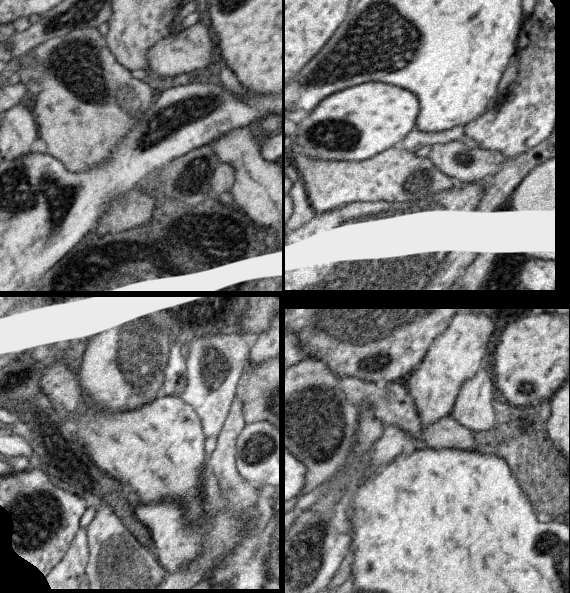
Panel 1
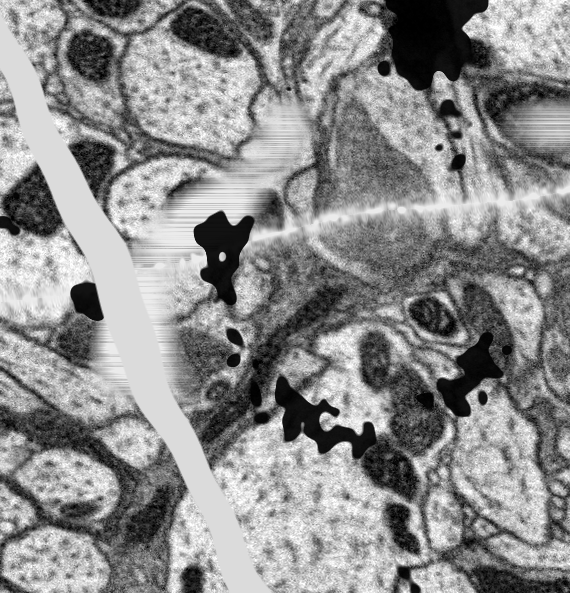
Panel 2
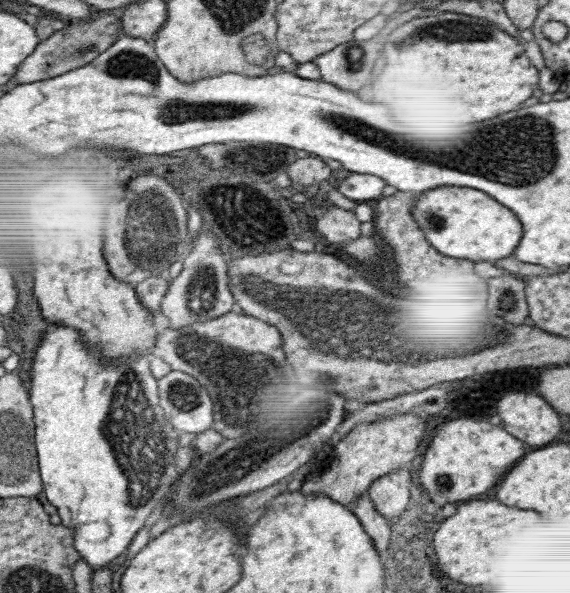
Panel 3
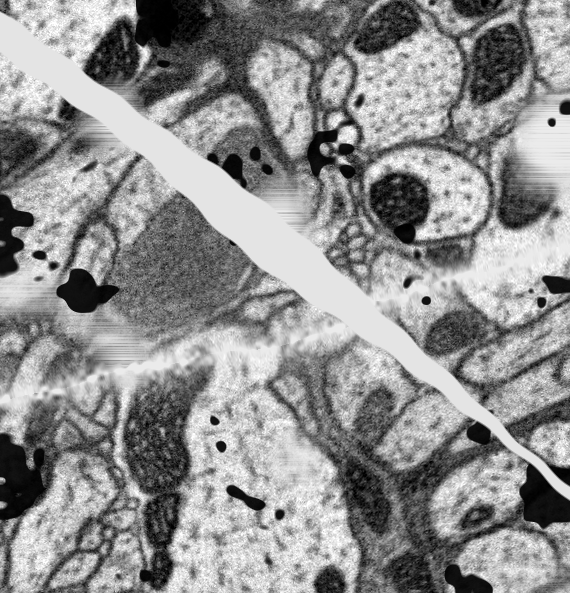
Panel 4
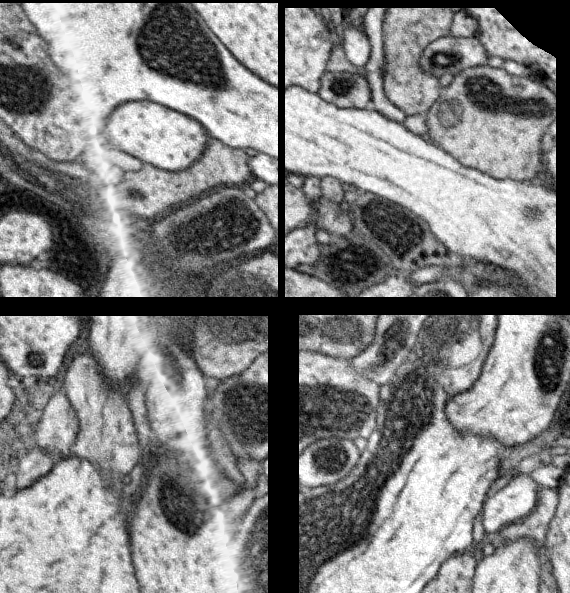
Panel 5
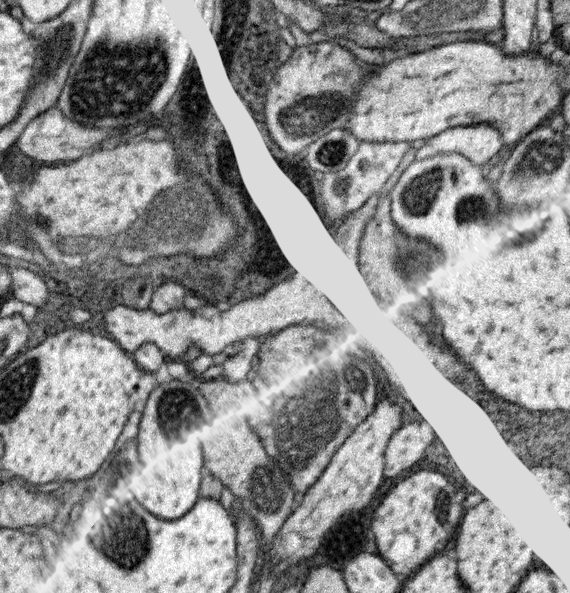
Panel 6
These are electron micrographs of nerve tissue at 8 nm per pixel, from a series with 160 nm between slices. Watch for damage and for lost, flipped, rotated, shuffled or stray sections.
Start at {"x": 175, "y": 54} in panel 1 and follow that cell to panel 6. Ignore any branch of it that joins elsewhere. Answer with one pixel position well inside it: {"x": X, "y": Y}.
{"x": 28, "y": 287}

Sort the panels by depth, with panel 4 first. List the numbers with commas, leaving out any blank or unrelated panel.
4, 2, 6, 1, 3, 5

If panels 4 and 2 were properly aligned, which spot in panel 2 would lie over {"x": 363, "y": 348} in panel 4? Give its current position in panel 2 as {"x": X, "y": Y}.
{"x": 212, "y": 335}

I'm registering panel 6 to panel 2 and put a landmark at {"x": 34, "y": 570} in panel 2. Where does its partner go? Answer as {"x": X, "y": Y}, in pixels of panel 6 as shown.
{"x": 506, "y": 569}

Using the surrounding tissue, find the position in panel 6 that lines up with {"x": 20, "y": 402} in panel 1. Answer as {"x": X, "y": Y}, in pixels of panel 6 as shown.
{"x": 257, "y": 12}

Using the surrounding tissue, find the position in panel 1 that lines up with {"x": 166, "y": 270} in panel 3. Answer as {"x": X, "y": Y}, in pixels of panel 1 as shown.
{"x": 167, "y": 352}

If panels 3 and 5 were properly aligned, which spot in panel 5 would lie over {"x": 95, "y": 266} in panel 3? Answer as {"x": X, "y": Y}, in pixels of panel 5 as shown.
{"x": 471, "y": 411}

